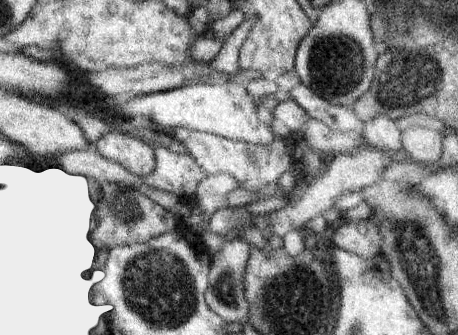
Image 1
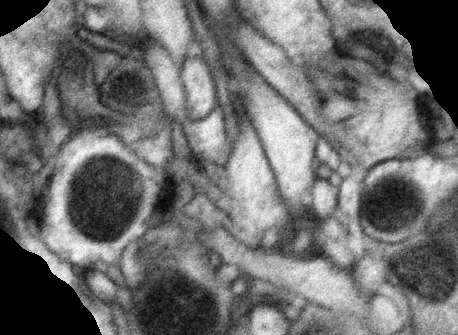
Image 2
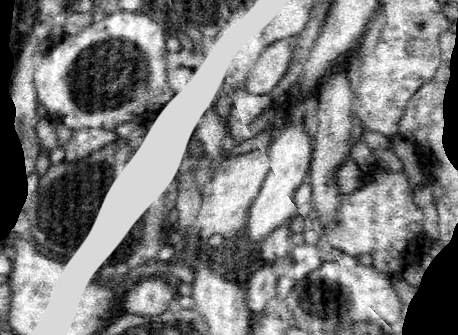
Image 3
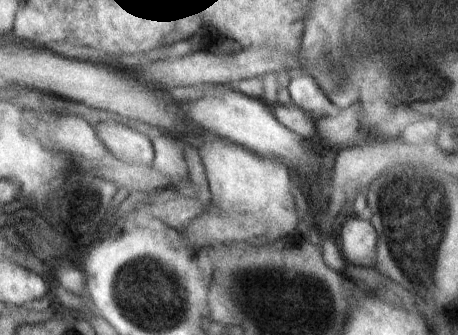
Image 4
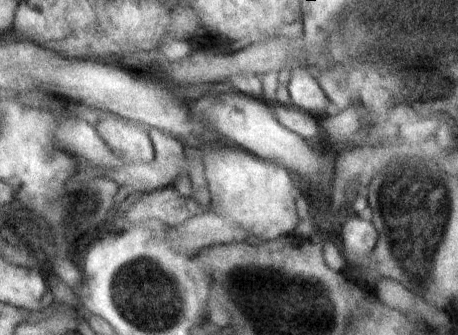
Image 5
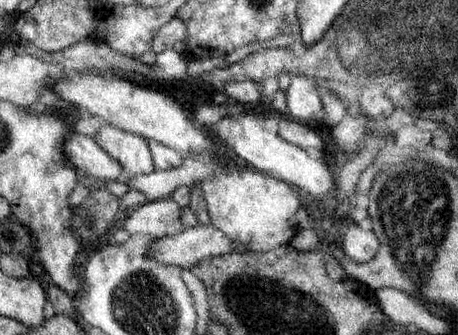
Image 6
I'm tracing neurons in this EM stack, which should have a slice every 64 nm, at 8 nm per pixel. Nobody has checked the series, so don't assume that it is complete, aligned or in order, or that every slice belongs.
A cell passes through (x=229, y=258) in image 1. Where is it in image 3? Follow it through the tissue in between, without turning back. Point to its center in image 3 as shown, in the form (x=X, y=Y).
(x=83, y=141)

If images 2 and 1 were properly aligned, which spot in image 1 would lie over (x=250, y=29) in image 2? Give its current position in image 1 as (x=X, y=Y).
(x=112, y=72)

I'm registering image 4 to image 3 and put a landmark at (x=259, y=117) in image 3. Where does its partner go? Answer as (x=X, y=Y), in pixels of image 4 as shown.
(x=176, y=149)

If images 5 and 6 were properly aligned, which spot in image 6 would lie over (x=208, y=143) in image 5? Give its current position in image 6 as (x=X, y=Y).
(x=207, y=155)

